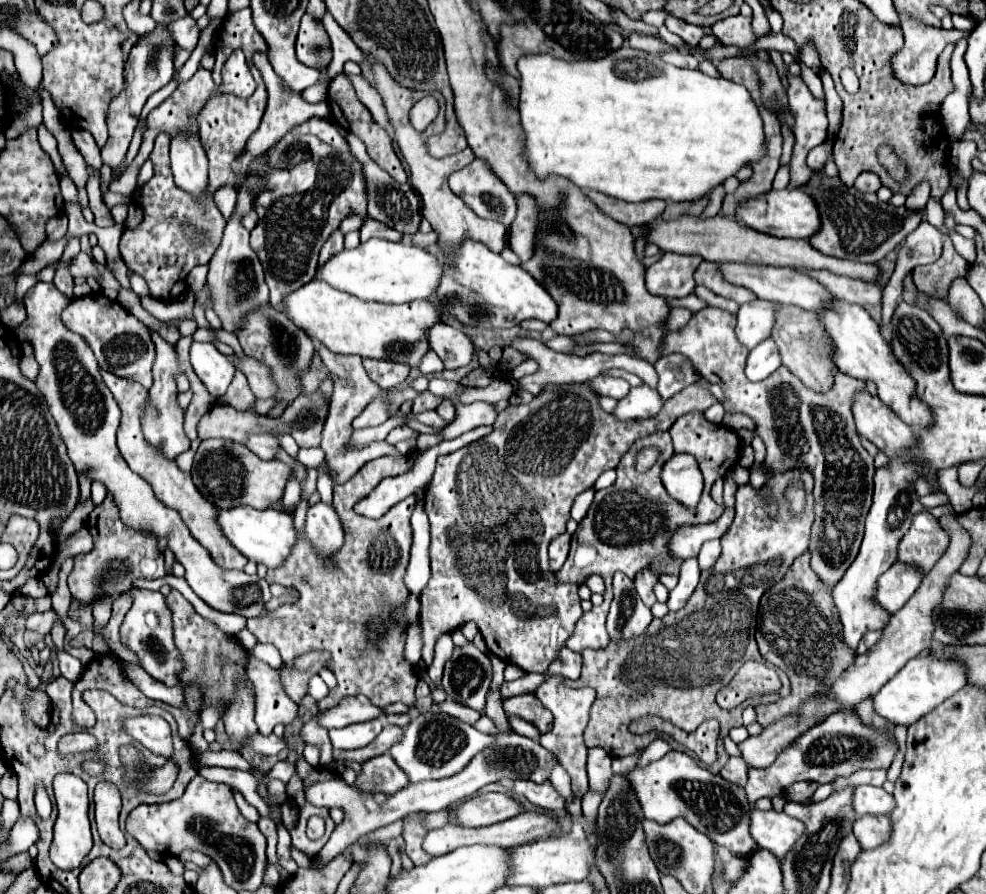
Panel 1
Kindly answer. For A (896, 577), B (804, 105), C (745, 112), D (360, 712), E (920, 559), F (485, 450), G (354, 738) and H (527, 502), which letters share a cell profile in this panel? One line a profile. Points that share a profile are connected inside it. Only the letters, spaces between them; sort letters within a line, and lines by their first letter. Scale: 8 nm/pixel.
A
B
C
D
E
F H
G

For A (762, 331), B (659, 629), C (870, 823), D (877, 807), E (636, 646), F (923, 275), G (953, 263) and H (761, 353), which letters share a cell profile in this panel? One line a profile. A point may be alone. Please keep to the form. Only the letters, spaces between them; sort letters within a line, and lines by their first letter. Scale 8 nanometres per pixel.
A
B E
C
D
F G
H

